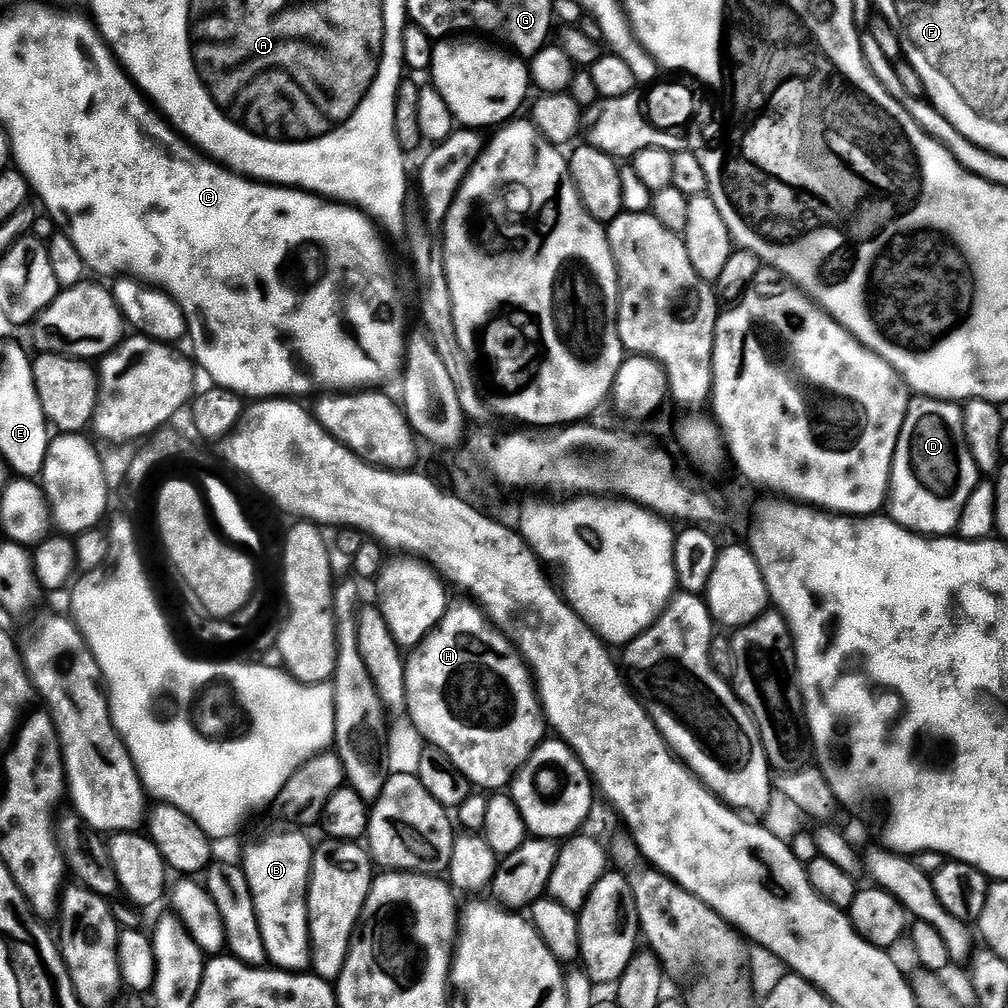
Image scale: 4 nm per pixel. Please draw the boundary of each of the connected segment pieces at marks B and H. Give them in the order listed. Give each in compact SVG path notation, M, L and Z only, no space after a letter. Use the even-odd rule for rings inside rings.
M284 831L288 832L254 845L242 859L242 867L250 882L269 961L277 969L300 974L312 963L312 943L308 933L308 880L312 877L314 844L300 833L303 831Z
M472 602L467 603L453 603L448 611L444 613L440 623L433 628L432 633L420 645L407 653L404 665L404 673L406 674L406 713L408 712L406 716L413 727L423 736L423 739L431 747L442 750L442 754L446 754L450 758L450 762L454 762L454 766L458 766L458 770L462 770L462 774L466 774L466 778L473 786L480 790L488 790L484 788L504 790L511 785L516 773L520 771L520 767L532 757L532 751L545 739L546 721L544 719L544 709L540 706L538 689L528 665L524 663L524 657L517 652L515 646L512 645L512 641L484 615L483 608Z

